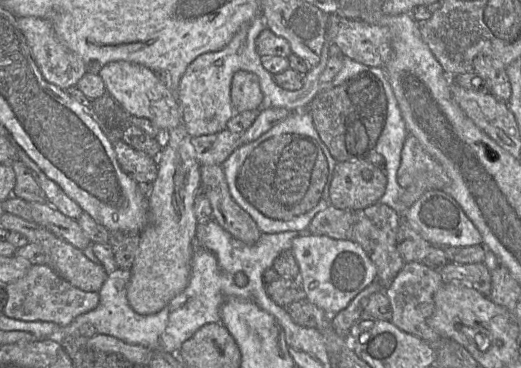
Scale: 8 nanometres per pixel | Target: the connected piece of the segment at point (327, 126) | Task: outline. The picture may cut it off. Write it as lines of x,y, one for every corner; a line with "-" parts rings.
362,72
339,86
322,87
308,107
322,141
337,162
368,160
387,117
387,99
381,82
372,73

